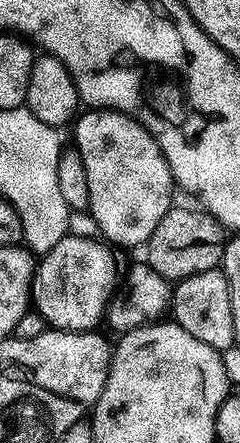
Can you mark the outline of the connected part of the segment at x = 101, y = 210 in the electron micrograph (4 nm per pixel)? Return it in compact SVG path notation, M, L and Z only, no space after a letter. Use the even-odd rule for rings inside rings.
M89 108L84 112L74 121L74 147L86 167L87 212L94 215L101 234L113 246L147 246L150 235L154 235L154 227L162 223L162 215L174 205L170 167L156 139L135 117L113 109Z

